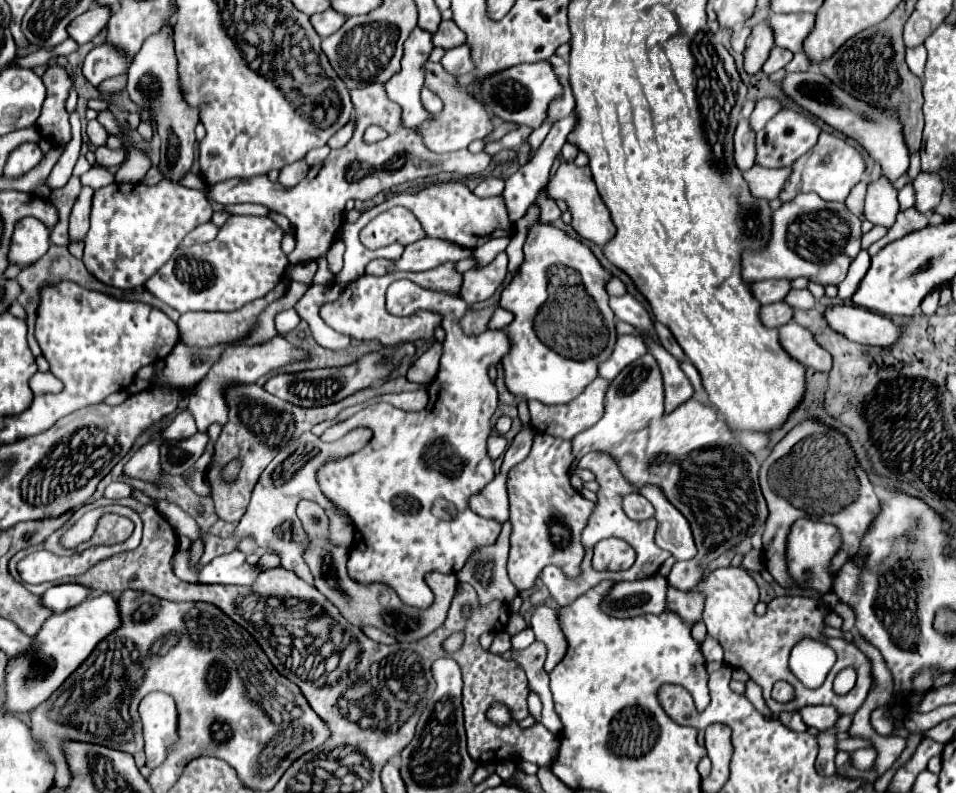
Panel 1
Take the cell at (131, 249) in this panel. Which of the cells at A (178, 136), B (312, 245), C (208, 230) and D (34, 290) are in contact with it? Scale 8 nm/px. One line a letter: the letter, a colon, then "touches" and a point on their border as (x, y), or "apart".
A: touches (171, 180)
B: touches (209, 199)
C: touches (192, 230)
D: touches (103, 282)

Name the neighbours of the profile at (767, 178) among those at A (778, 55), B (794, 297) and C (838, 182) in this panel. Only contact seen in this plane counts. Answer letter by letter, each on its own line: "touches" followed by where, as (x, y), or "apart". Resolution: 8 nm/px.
A: apart
B: apart
C: touches (785, 182)

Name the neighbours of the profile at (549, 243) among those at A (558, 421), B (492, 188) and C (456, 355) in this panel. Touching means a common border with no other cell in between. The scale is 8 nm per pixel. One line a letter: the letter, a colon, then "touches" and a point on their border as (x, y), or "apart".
A: touches (563, 403)
B: apart
C: touches (510, 345)

